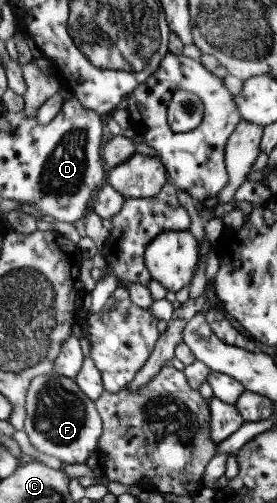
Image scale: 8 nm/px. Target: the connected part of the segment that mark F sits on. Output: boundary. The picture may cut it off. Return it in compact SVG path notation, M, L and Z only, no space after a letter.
M53 370L36 375L29 382L24 398L25 419L22 431L35 450L71 464L84 463L96 454L102 423L94 402L77 387L74 380Z

